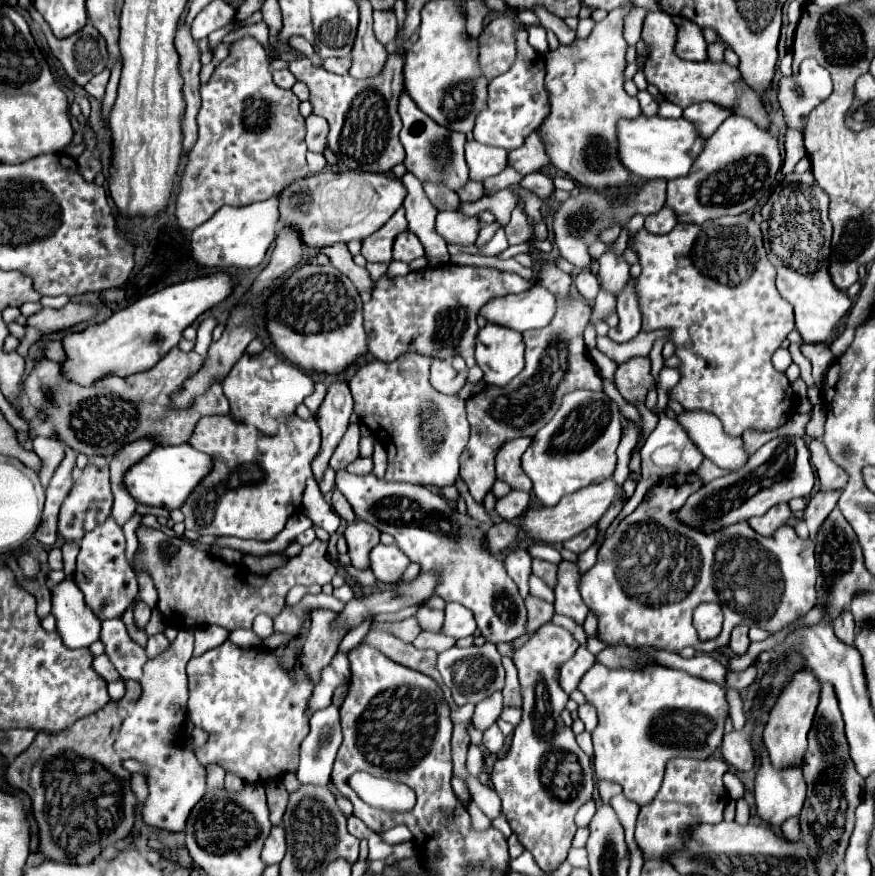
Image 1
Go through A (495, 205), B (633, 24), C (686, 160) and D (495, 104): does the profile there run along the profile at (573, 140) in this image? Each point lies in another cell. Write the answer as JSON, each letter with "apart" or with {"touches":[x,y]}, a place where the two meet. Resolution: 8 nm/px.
{"A":"apart","B":{"touches":[624,26]},"C":{"touches":[618,143]},"D":{"touches":[547,91]}}

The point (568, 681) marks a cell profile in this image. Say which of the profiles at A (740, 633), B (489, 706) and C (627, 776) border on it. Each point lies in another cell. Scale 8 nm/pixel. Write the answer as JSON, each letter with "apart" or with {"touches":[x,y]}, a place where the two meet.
{"A":"apart","B":"apart","C":{"touches":[584,674]}}

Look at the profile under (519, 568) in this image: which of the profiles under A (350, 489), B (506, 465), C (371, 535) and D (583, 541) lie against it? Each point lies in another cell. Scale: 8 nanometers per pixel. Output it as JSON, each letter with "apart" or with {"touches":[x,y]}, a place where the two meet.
{"A":{"touches":[513,581]},"B":"apart","C":"apart","D":"apart"}

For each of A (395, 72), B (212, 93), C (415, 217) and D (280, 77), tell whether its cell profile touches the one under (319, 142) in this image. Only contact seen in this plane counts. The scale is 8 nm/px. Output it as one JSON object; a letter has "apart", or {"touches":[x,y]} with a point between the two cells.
{"A":{"touches":[328,126]},"B":{"touches":[304,135]},"C":"apart","D":"apart"}

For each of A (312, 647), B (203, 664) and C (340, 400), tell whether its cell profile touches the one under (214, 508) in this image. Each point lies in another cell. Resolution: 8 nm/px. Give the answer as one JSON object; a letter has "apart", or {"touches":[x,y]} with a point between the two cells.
{"A":"apart","B":"apart","C":{"touches":[319,447]}}

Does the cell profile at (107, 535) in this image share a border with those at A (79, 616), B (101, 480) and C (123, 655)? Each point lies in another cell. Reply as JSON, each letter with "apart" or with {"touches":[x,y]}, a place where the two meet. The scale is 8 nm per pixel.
{"A":{"touches":[85,600]},"B":{"touches":[92,529]},"C":{"touches":[111,618]}}

